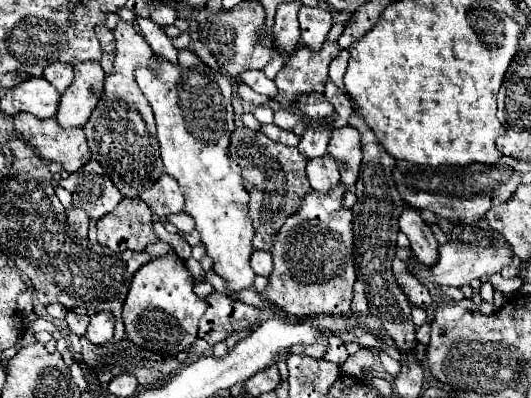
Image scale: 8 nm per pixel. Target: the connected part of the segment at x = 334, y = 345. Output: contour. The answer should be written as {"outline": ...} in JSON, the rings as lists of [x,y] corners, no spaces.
{"outline":[[[333,336],[329,340],[329,350],[327,350],[327,354],[323,358],[329,360],[329,362],[333,362],[333,364],[337,364],[337,366],[343,366],[343,362],[347,360],[347,356],[349,354],[345,350],[345,342],[339,336]]]}

